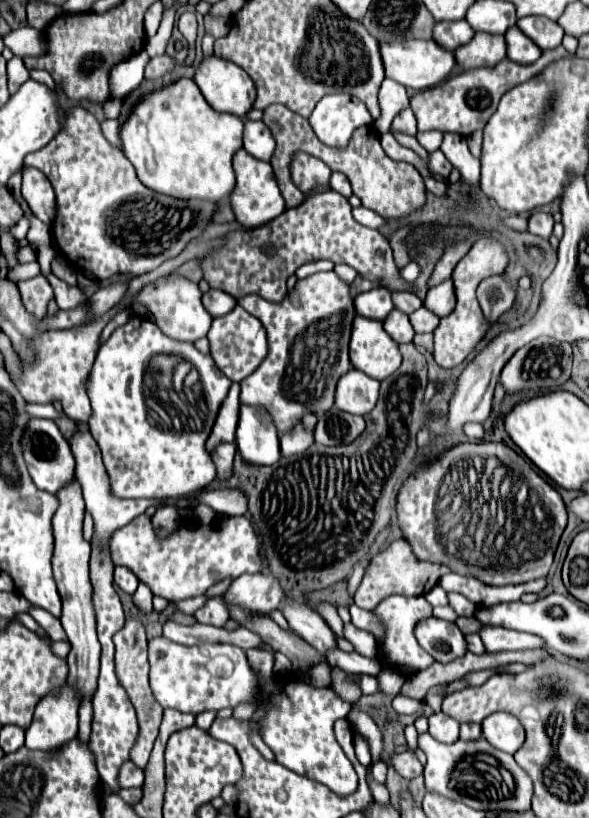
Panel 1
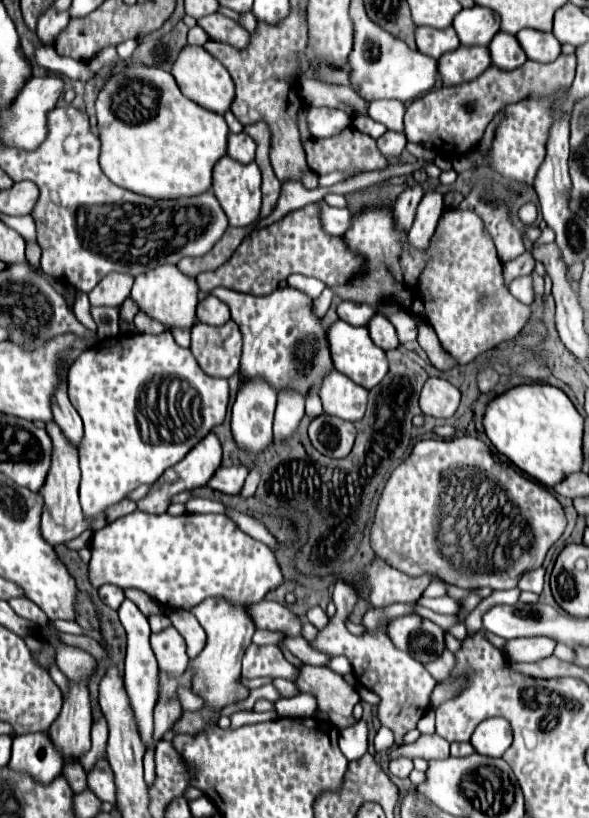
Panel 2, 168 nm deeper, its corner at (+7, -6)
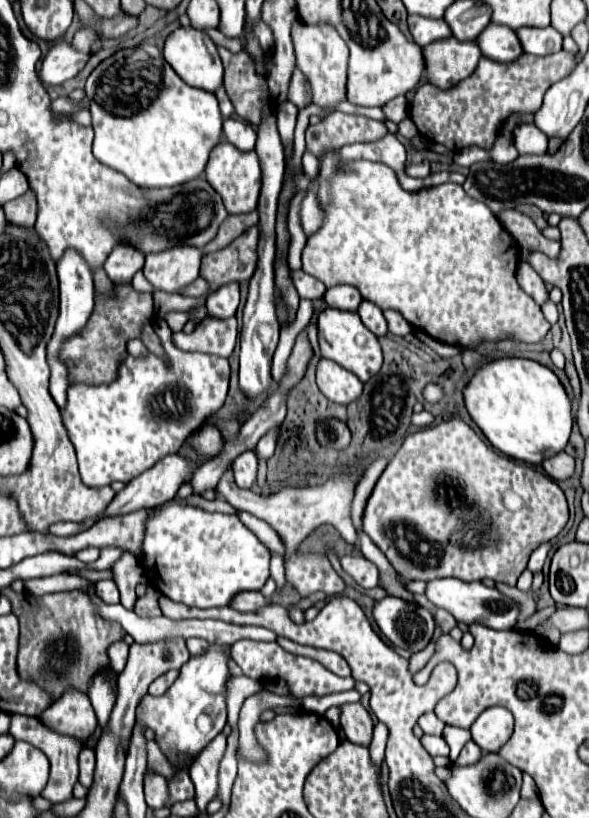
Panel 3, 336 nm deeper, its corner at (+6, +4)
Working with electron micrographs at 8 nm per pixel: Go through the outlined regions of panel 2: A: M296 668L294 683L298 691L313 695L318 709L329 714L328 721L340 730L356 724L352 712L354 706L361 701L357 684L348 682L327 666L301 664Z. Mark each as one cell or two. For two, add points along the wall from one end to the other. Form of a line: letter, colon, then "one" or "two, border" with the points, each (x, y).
A: one

